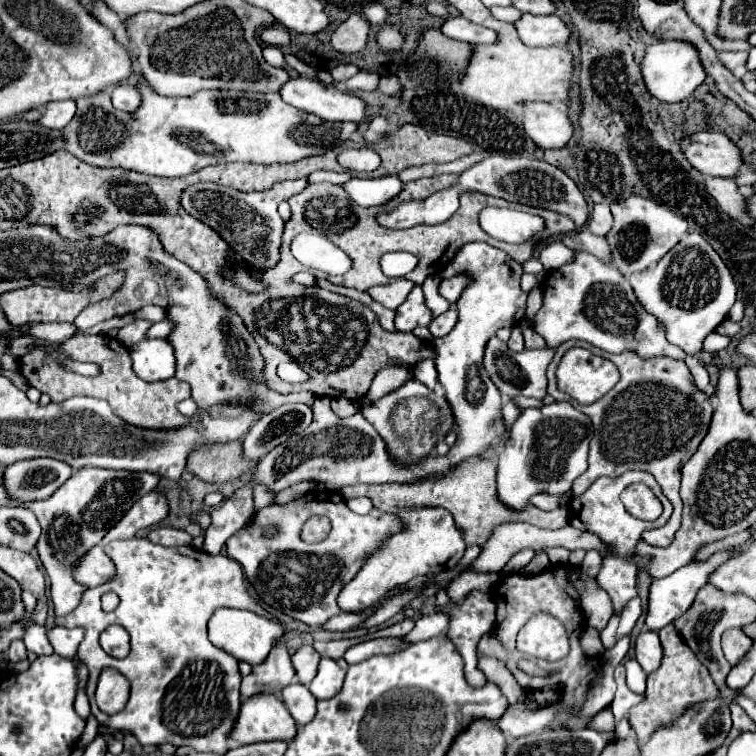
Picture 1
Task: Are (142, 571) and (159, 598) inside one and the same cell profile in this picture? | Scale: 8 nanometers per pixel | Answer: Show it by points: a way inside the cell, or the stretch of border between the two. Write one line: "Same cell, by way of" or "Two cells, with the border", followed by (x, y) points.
Same cell, by way of (157, 583)

